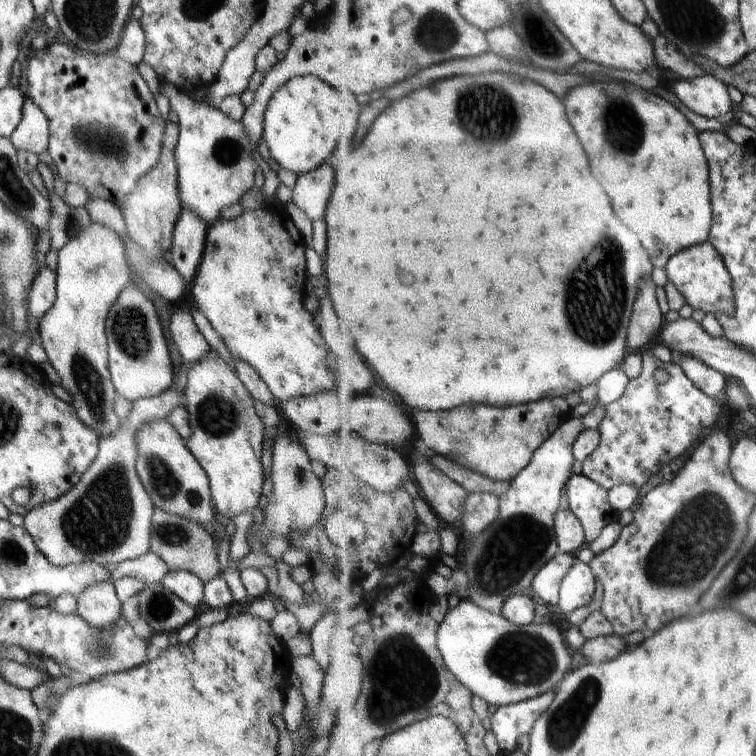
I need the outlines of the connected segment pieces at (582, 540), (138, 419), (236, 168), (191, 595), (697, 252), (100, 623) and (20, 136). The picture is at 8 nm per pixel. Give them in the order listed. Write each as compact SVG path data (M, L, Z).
M568 508L557 513L557 538L561 552L577 555L586 546L587 535L580 518Z
M176 385L156 397L136 400L125 422L113 433L98 440L98 453L92 465L82 474L80 481L66 495L56 501L32 508L24 516L23 528L30 534L38 551L56 567L66 567L77 563L97 563L98 565L133 560L149 551L150 524L154 506L150 496L142 487L136 473L136 460L139 454L137 433L144 424L166 419L179 405L184 406L183 393L176 391Z
M167 83L160 84L159 94L170 101L170 109L178 115L179 138L174 159L177 167L177 196L182 209L189 209L198 219L210 226L221 219L220 212L233 204L240 203L241 197L255 187L255 170L258 168L249 150L249 141L241 122L231 120L217 107L191 100Z
M170 571L161 584L189 606L203 603L205 584L190 572Z
M710 242L681 251L669 261L666 270L669 281L684 294L694 310L702 310L706 314L724 312L736 315L737 300L733 277L726 267L725 258Z
M112 583L94 584L77 597L77 616L94 629L112 627L122 610Z
M29 97L23 105L21 122L9 137L17 151L24 150L46 159L50 141L49 123L42 110Z

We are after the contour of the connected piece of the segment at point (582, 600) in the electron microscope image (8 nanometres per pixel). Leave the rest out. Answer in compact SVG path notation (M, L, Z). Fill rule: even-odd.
M576 560L576 565L568 572L561 587L559 607L567 615L588 606L596 596L597 577L590 564Z

